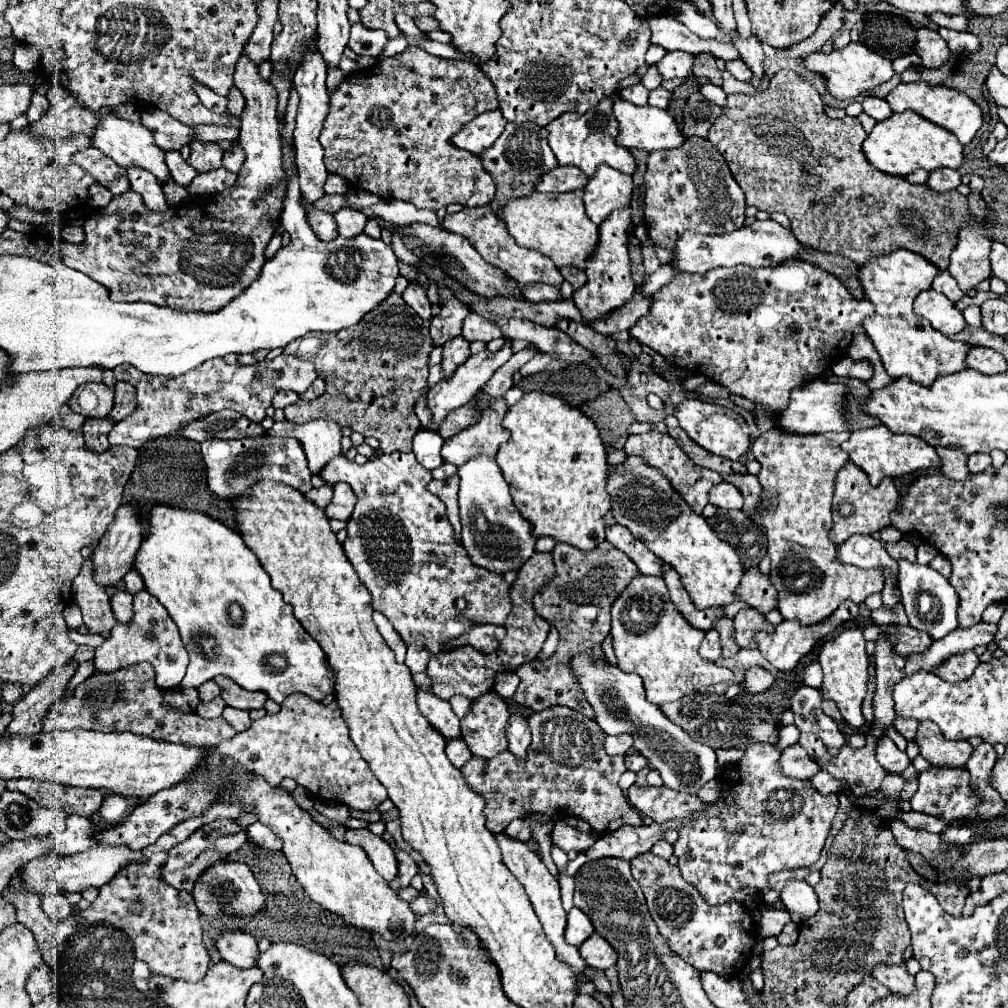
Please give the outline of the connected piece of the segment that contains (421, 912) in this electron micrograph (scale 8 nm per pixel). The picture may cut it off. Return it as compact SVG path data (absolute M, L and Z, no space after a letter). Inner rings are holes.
M419 894L409 906L411 906L411 910L413 910L417 916L425 916L425 914L431 914L431 912L435 910L437 902L435 902L431 896L427 896L427 894Z

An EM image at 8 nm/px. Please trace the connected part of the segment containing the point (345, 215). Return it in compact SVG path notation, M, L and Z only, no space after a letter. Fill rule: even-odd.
M341 208L335 214L335 222L337 222L337 230L339 236L343 238L351 238L363 232L365 224L367 224L367 216L361 210L353 210L353 208Z

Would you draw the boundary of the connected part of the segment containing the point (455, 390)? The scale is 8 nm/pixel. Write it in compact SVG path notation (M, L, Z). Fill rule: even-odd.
M511 340L505 342L505 346L499 352L481 352L475 356L469 356L465 364L461 364L453 376L447 376L445 380L441 380L437 386L433 386L427 394L427 408L431 410L431 426L427 430L435 430L437 432L437 424L445 422L445 416L449 416L449 412L453 412L453 408L459 408L459 404L467 404L477 392L479 388L495 374L497 368L501 368L509 358L513 356L511 352Z

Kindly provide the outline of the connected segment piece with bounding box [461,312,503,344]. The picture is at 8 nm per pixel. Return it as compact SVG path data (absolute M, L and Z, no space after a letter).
M471 312L465 320L463 320L463 332L461 332L469 342L473 340L481 340L481 342L491 342L493 338L503 336L501 330L489 322L489 320L481 320L481 316L477 316L475 312Z

